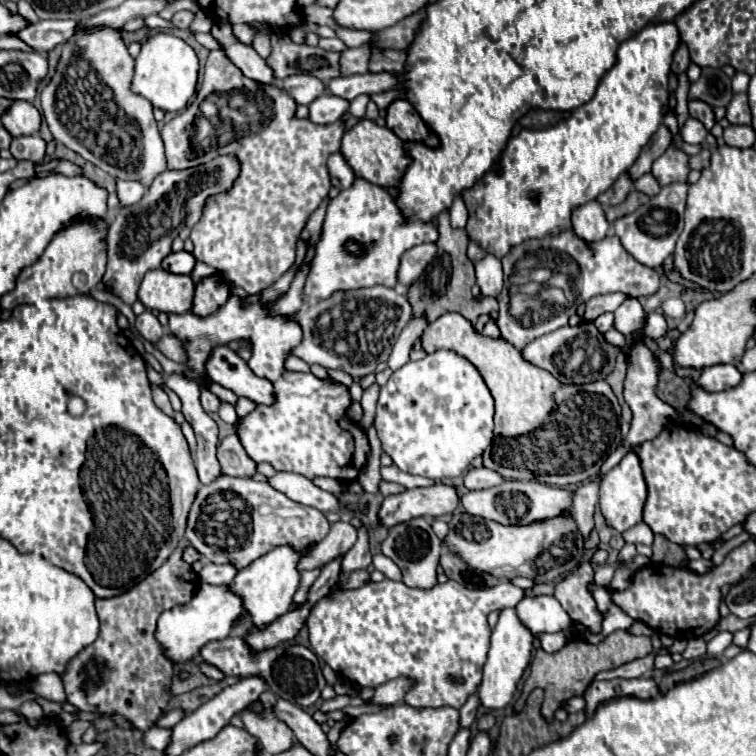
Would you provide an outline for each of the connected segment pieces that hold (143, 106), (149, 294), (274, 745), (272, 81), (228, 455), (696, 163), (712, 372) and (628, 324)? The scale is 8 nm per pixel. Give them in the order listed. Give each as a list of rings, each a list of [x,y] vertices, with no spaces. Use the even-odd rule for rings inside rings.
[[[96,29],[90,35],[76,33],[64,43],[56,75],[42,91],[42,115],[50,127],[54,139],[68,149],[82,155],[86,161],[98,165],[102,171],[116,179],[138,179],[146,187],[152,179],[166,169],[164,145],[158,133],[156,119],[152,115],[152,103],[142,95],[136,95],[132,87],[134,59],[130,57],[120,31]]]
[[[164,269],[148,271],[138,291],[138,299],[148,311],[176,315],[190,311],[192,297],[194,283],[190,275],[174,275]]]
[[[266,691],[260,695],[260,701],[264,703],[264,711],[260,715],[244,709],[240,715],[242,715],[242,721],[244,721],[244,727],[250,735],[254,735],[266,753],[270,755],[276,755],[276,753],[284,753],[288,751],[288,747],[294,747],[296,745],[296,739],[290,731],[290,727],[282,721],[278,721],[272,713],[272,705],[276,701],[276,697]]]
[[[214,23],[212,35],[222,43],[224,53],[248,79],[254,79],[264,85],[278,85],[278,79],[272,75],[272,69],[268,67],[268,63],[252,47],[238,43],[228,23]]]
[[[228,435],[218,445],[218,457],[222,457],[222,473],[232,477],[252,477],[256,463],[246,455],[236,435]]]
[[[704,147],[698,155],[692,155],[690,161],[688,161],[688,167],[696,169],[696,171],[700,171],[700,169],[704,169],[708,165],[710,165],[710,151],[708,151],[708,147]]]
[[[716,365],[706,367],[702,375],[696,379],[696,385],[708,393],[718,393],[730,387],[736,387],[742,379],[742,373],[734,365]]]
[[[628,297],[616,311],[614,311],[614,327],[620,331],[620,333],[632,333],[636,329],[640,329],[644,325],[644,309],[642,305],[634,299],[634,297]]]

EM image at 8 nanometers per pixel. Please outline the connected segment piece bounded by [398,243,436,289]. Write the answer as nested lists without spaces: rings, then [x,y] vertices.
[[[422,243],[422,245],[416,245],[416,247],[408,249],[400,259],[398,283],[404,285],[406,289],[412,287],[412,283],[424,273],[426,265],[432,261],[434,255],[436,255],[434,243]]]

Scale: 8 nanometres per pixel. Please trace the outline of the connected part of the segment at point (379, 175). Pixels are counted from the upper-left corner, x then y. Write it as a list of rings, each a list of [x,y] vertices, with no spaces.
[[[360,121],[352,131],[344,133],[342,137],[342,155],[346,157],[348,165],[354,169],[356,177],[362,177],[380,187],[398,187],[404,171],[412,163],[404,149],[404,141],[398,139],[388,127],[380,127],[374,121]]]

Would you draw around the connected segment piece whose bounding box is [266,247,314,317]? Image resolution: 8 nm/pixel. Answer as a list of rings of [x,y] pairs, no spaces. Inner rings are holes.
[[[308,247],[306,259],[304,259],[304,261],[306,261],[306,267],[304,267],[302,271],[298,271],[298,275],[294,277],[294,281],[292,281],[292,285],[290,285],[290,291],[288,291],[284,297],[280,297],[278,301],[266,303],[266,309],[268,309],[270,315],[274,315],[274,317],[284,317],[284,315],[290,315],[290,313],[294,313],[294,311],[300,309],[300,305],[302,305],[304,277],[306,277],[306,271],[308,271],[308,265],[310,265],[312,257],[314,257],[314,247]]]

